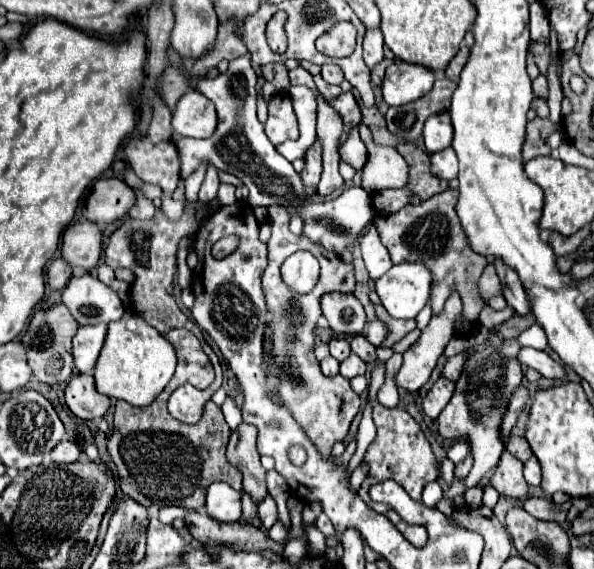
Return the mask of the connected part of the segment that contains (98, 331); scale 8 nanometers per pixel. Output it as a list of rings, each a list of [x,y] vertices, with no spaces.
[[[84,325],[78,329],[78,333],[74,335],[72,355],[76,369],[80,373],[88,373],[94,369],[104,337],[106,337],[106,325]]]

